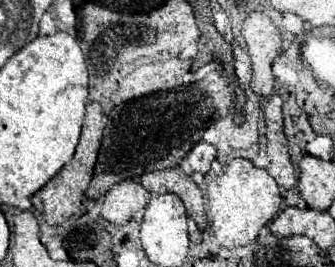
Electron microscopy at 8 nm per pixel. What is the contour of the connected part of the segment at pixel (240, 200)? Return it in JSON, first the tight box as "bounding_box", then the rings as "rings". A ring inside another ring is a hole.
{"bounding_box":[207,159,281,247],"rings":[[[233,159],[225,171],[207,187],[207,209],[213,235],[223,247],[239,247],[257,239],[261,227],[277,213],[281,205],[279,187],[273,177],[247,159]]]}

